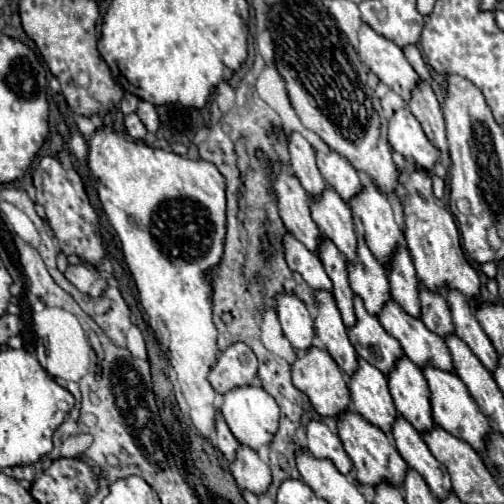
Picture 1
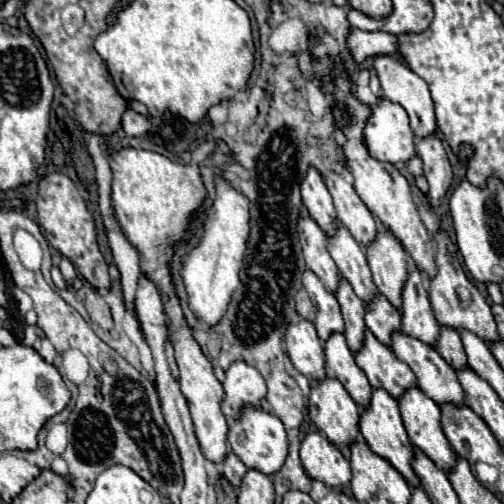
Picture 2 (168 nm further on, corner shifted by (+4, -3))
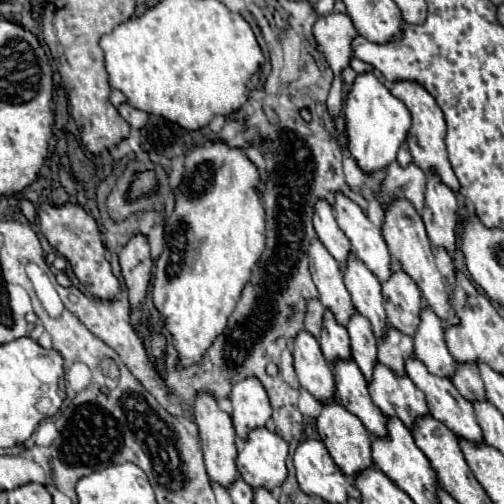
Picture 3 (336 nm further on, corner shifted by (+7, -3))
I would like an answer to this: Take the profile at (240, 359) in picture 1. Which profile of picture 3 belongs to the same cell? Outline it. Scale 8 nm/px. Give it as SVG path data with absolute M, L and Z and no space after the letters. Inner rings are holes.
M245 378L237 382L231 390L229 400L233 404L231 420L239 438L245 438L251 428L265 426L271 416L269 398L257 378Z

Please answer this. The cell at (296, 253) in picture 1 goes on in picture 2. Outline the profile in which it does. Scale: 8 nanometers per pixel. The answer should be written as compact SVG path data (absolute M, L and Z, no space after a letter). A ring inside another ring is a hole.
M304 272L304 288L310 294L314 306L316 306L316 332L320 340L328 340L334 332L344 334L344 320L340 314L340 304L334 294L328 294L322 286L322 282L312 272Z

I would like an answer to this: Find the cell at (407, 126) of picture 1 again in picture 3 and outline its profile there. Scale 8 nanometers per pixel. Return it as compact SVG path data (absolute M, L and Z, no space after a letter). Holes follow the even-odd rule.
M359 74L349 92L349 98L343 108L343 118L347 124L347 140L353 158L357 160L363 172L377 172L389 166L395 160L399 146L407 140L411 114L407 106L397 100L375 74Z

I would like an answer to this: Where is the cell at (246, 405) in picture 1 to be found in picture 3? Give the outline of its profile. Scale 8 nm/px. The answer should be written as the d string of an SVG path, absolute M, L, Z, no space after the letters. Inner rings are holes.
M253 428L241 442L237 454L237 470L251 488L281 486L287 478L287 442L263 428Z

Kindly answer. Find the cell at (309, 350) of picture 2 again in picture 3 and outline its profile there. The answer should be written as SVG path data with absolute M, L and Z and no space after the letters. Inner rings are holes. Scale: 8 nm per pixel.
M301 330L295 336L293 366L301 388L309 390L319 402L333 400L335 392L333 372L321 354L319 342L307 330Z

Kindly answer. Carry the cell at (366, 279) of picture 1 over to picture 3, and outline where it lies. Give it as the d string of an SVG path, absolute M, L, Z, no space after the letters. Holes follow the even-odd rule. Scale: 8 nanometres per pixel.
M389 326L389 328L385 328L385 338L377 340L377 356L395 374L405 374L403 362L407 358L415 356L413 338L409 338L407 334L401 334L397 328Z

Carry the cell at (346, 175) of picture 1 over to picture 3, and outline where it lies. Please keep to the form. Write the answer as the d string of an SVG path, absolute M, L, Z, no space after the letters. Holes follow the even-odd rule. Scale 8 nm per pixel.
M335 194L335 218L339 228L351 242L351 248L367 264L367 268L383 282L391 276L391 254L381 236L381 230L369 222L357 202L345 194Z

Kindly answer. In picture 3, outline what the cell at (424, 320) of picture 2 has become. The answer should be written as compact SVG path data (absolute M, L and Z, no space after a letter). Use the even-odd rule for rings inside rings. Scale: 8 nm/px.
M421 310L421 322L417 334L413 336L415 356L429 368L435 376L451 376L455 370L455 358L449 354L443 338L443 322L433 314L433 310Z

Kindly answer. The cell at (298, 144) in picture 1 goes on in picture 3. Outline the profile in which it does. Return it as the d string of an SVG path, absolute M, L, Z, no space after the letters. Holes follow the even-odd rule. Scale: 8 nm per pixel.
M317 198L317 202L315 202L313 226L315 226L317 238L325 244L325 248L331 252L331 256L339 264L345 264L347 254L351 250L351 242L347 240L347 236L339 228L339 224L333 216L333 208L325 198Z

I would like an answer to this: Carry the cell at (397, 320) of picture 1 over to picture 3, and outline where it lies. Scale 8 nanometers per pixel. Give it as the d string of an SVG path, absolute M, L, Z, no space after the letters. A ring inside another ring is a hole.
M409 358L409 362L405 362L405 372L407 376L413 380L413 384L425 394L427 398L427 406L429 406L429 414L433 418L437 418L439 422L443 422L455 436L461 436L461 438L467 438L475 444L483 442L483 436L481 436L481 428L475 420L475 412L473 412L473 406L469 400L465 400L459 390L453 386L453 382L449 378L441 378L441 376L435 376L435 374L429 374L429 370L425 370L425 364L417 358Z

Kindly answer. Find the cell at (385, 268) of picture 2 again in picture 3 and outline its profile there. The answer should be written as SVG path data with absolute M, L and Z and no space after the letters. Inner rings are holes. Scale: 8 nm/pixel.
M397 264L391 268L391 278L381 284L385 298L387 322L407 336L413 336L419 324L419 312L423 308L421 292L413 278L399 270Z

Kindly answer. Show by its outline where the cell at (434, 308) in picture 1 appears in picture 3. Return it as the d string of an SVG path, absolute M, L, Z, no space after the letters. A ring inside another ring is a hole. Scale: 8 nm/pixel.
M457 362L451 382L455 384L455 388L457 388L469 402L475 402L475 400L483 400L483 398L485 398L483 380L479 378L477 368L475 368L473 364L469 364L469 362L465 362L465 364L459 364L459 362Z

